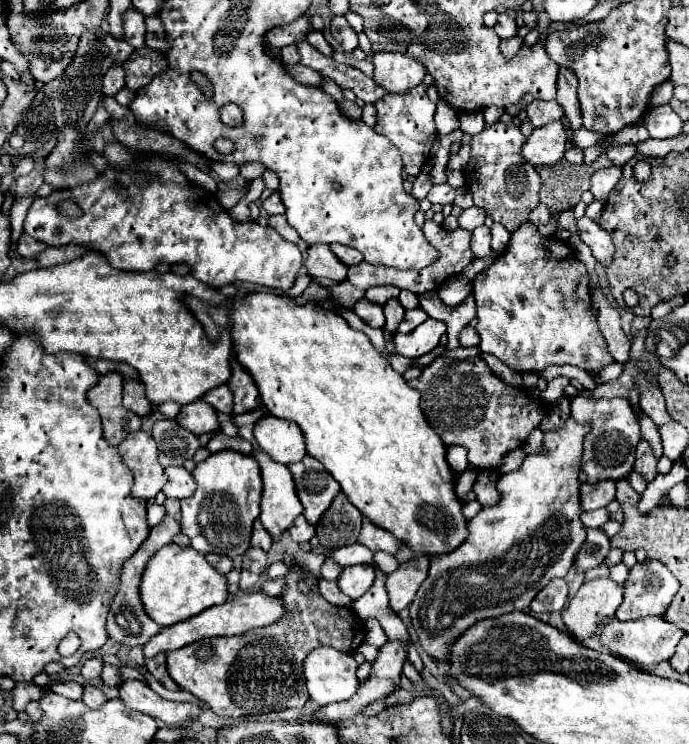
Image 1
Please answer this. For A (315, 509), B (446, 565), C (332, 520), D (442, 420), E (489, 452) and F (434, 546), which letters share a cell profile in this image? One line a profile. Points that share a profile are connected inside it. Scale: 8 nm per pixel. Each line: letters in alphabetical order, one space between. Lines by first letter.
A
B
C
D E
F

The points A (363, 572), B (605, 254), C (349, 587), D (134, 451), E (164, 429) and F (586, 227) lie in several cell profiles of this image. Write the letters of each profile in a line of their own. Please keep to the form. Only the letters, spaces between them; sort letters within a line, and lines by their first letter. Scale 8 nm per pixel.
A C
B F
D
E

